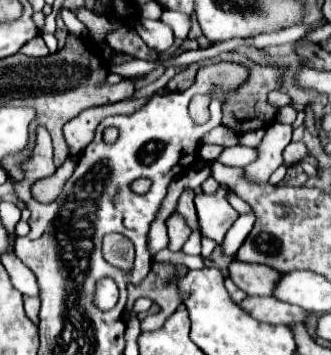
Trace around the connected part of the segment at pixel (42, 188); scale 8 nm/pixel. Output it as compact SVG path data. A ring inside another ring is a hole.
M69 157L49 179L41 179L33 185L33 197L41 203L51 203L61 193L61 187L75 171L75 161Z

